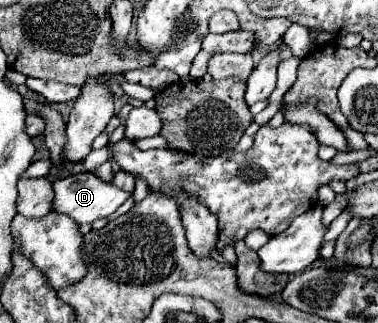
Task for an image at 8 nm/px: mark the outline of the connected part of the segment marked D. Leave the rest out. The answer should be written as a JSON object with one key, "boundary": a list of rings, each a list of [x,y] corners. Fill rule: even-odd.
{"boundary":[[[78,173],[78,175],[68,175],[62,179],[54,181],[54,211],[66,213],[72,217],[76,223],[92,223],[96,219],[112,215],[130,195],[116,187],[114,183],[106,183],[94,173]]]}

